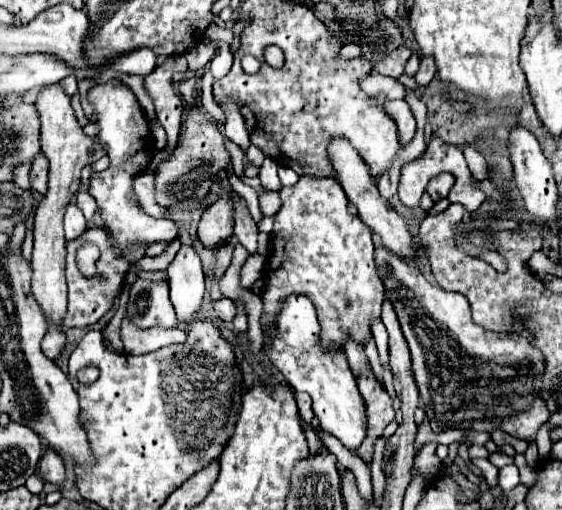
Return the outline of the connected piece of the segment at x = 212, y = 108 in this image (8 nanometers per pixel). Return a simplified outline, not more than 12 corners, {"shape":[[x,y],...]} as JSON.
{"shape":[[213,74],[201,78],[201,106],[213,122],[225,124],[225,114],[213,100]]}

